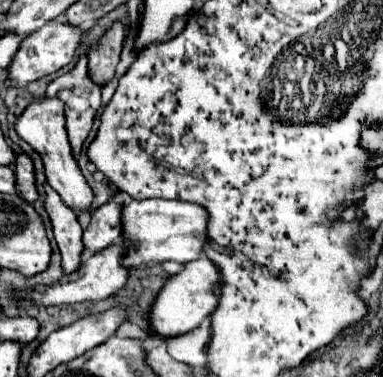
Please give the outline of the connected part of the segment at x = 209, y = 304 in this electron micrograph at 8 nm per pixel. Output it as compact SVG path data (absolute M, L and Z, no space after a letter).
M201 256L201 258L185 264L185 268L179 270L177 274L173 274L163 284L159 294L155 296L151 310L149 310L149 318L147 318L151 332L157 336L163 336L163 338L171 338L171 336L181 336L181 334L187 334L187 332L199 328L199 324L217 306L217 298L219 298L217 286L219 286L219 272L217 272L215 264L209 262L209 258Z

